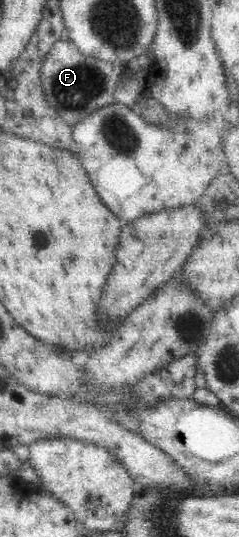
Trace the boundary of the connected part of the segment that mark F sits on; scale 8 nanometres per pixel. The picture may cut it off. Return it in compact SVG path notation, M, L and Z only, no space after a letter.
M64 37L57 40L44 56L40 77L47 102L55 107L62 124L70 128L97 108L116 102L121 69L110 62L83 54L73 41Z

